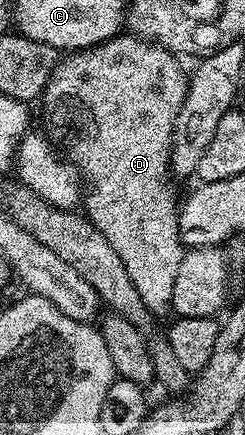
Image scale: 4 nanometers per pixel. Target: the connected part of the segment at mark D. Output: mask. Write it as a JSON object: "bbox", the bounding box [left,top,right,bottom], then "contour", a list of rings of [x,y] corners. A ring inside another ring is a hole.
{"bbox":[41,36,189,316],"contour":[[[116,36],[109,39],[108,42],[102,42],[99,46],[91,47],[89,50],[77,50],[68,53],[56,66],[49,84],[44,88],[41,103],[43,102],[44,108],[48,110],[48,124],[53,129],[60,130],[64,140],[67,141],[66,157],[75,167],[82,185],[85,187],[86,217],[90,218],[91,223],[99,229],[101,236],[105,236],[105,240],[109,240],[109,244],[113,244],[113,252],[117,252],[117,256],[121,256],[121,264],[125,264],[125,272],[129,272],[129,280],[133,280],[133,285],[137,288],[141,300],[145,300],[145,308],[149,308],[151,314],[162,316],[163,313],[168,313],[173,300],[173,284],[177,281],[177,272],[181,269],[181,260],[185,253],[184,244],[179,239],[180,203],[177,198],[175,202],[175,190],[171,187],[171,182],[173,182],[171,154],[178,113],[181,112],[183,101],[187,96],[189,74],[188,71],[183,71],[183,66],[179,63],[182,61],[165,47],[156,46],[153,42],[145,42],[142,38],[134,36],[123,37]]]}

